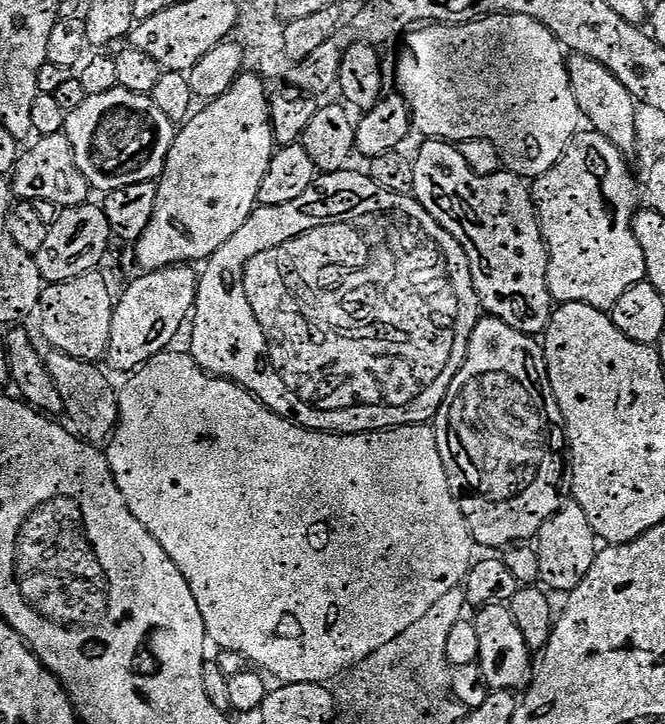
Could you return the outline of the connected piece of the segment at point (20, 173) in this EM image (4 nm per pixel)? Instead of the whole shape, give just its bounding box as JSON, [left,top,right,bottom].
[10,130,90,210]

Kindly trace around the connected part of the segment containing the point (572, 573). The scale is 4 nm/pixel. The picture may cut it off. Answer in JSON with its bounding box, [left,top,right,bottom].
[534,502,598,594]

